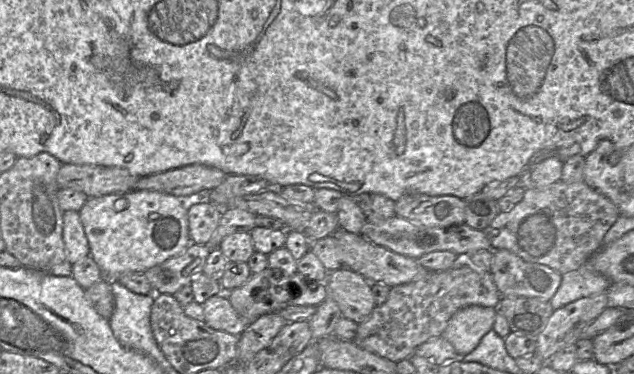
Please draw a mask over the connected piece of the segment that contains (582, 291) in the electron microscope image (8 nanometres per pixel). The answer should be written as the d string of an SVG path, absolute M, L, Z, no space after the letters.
M589 260L577 270L562 275L560 286L549 302L556 310L578 299L605 292L610 284L611 281L598 273Z

